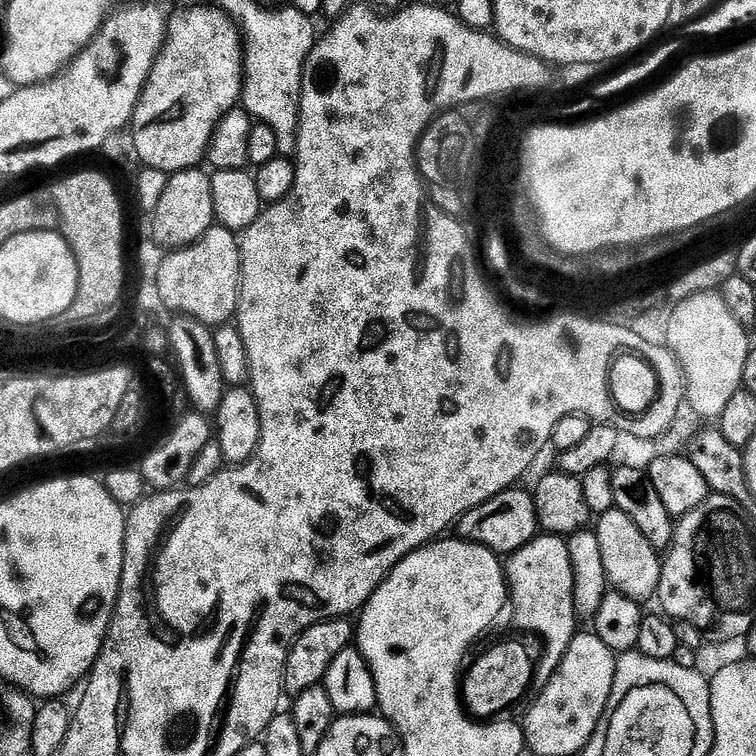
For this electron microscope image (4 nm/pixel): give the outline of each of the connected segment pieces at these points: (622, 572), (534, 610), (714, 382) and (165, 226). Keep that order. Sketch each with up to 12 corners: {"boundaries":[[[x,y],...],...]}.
{"boundaries":[[[599,513],[606,578],[637,602],[655,597],[662,558],[634,518]],[[537,535],[506,560],[524,628],[548,637],[546,690],[577,635],[567,539]],[[716,292],[681,300],[667,347],[708,422],[741,391],[749,333]],[[203,167],[169,175],[150,213],[164,250],[188,248],[214,227]]]}

